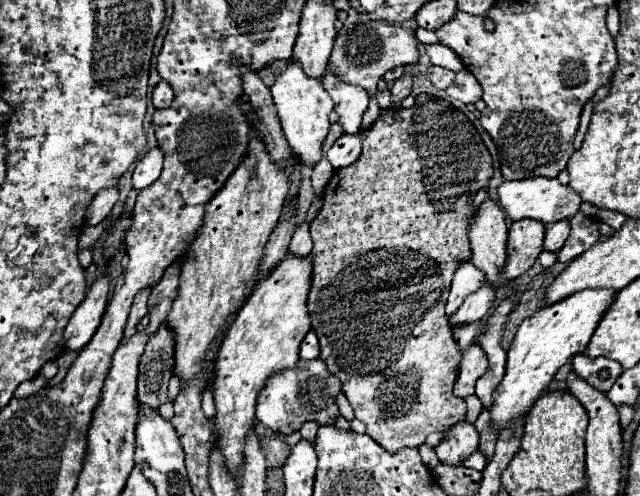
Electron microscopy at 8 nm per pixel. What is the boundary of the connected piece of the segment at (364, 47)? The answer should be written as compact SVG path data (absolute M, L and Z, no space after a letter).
M366 21L366 23L356 23L352 29L342 27L342 31L334 41L328 69L334 69L350 85L376 91L376 85L386 71L392 71L400 65L414 65L418 63L418 57L420 53L414 29L390 25L386 21Z

